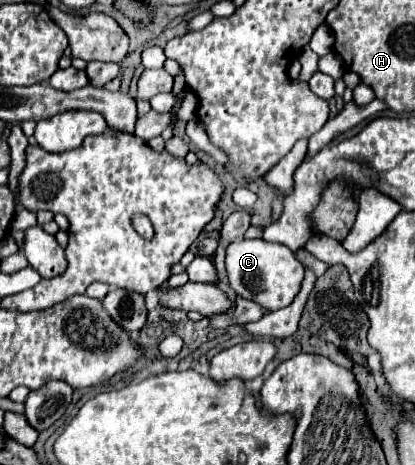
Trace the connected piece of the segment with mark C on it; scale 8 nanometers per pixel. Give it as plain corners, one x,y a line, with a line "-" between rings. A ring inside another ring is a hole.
261,238
231,242
231,246
227,248
225,264
229,274
229,284
235,290
235,294
245,300
257,302
261,308
269,312
289,306
301,290
303,266
295,258
295,254
287,250
287,246
263,242

